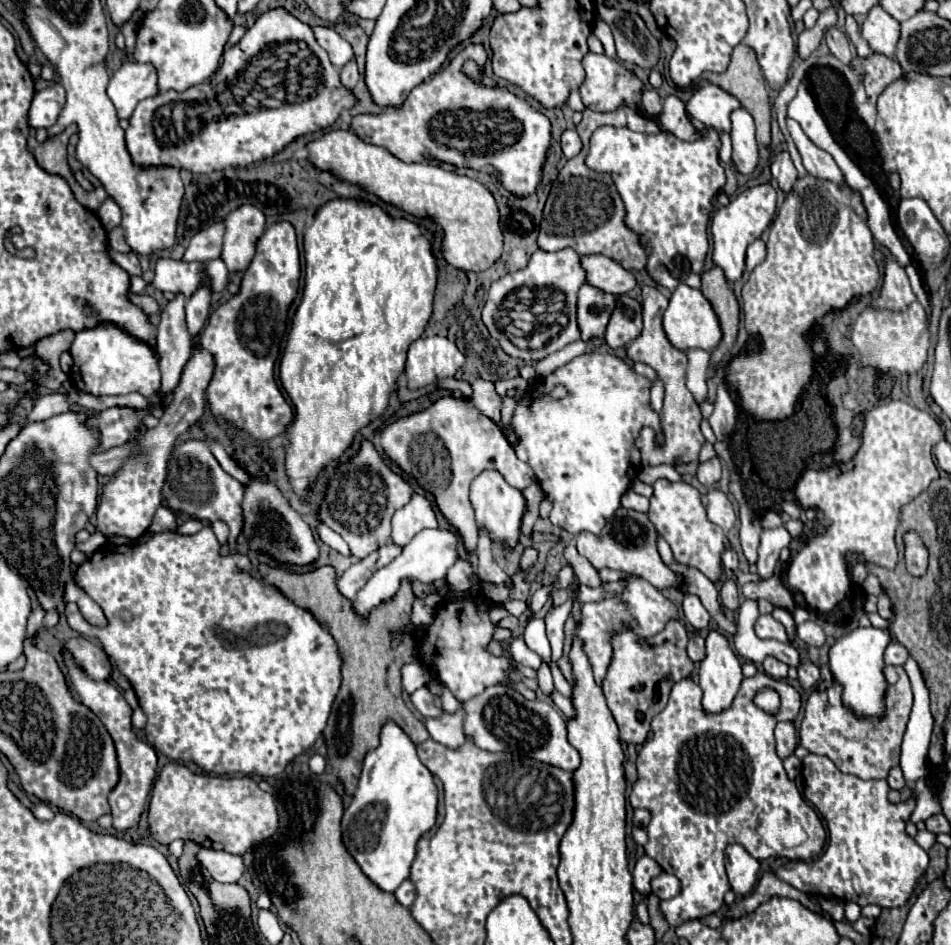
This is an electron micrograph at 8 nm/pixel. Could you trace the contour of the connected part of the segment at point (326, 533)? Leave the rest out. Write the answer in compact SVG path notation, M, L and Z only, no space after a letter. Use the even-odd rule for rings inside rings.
M320 523L318 525L318 533L320 533L320 539L326 543L326 545L330 545L332 549L336 549L336 551L340 551L342 555L346 555L346 557L350 557L350 549L348 549L348 545L346 545L346 541L336 533L336 531L332 531L328 525L324 525L324 523Z

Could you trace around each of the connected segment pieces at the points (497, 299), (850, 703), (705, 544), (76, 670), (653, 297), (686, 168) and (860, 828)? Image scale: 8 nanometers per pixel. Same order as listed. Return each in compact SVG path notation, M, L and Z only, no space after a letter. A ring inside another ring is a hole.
M538 249L538 251L530 257L530 261L528 261L528 265L526 265L524 269L514 271L514 273L508 273L508 275L504 275L502 279L498 279L498 281L492 283L492 287L490 287L490 291L488 291L486 305L484 305L484 309L482 309L482 321L484 321L484 325L488 327L490 335L500 343L500 347L502 347L510 357L518 357L518 359L524 359L524 361L540 361L540 359L544 359L546 355L550 355L550 353L566 347L568 343L580 339L578 325L576 325L576 295L578 295L578 289L580 289L582 285L584 285L584 269L580 269L580 257L578 257L578 253L576 253L574 249L562 249L562 251L556 251L556 253L546 253L546 251ZM520 287L528 287L528 289L532 289L532 291L544 289L544 287L554 287L554 289L562 291L564 297L566 297L566 317L568 317L568 323L562 327L560 335L556 335L554 339L550 339L544 347L540 347L540 349L536 349L536 351L530 351L530 349L528 349L528 351L522 351L522 349L518 349L516 345L512 345L512 343L508 341L508 337L506 337L506 335L502 333L502 329L496 325L496 313L498 313L500 303L504 301L504 297L506 297L508 293L512 293L512 291L516 291L516 289L520 289Z
M856 627L854 631L836 639L836 643L828 651L830 673L836 683L842 685L842 703L860 719L882 719L886 715L886 691L888 681L884 677L884 649L892 641L892 629L876 629L876 627Z
M658 479L654 485L654 495L650 497L648 519L654 523L656 531L670 543L672 555L678 563L690 565L702 571L710 581L718 583L722 579L722 553L732 549L728 535L706 517L706 507L702 505L702 495L688 483L672 483Z
M64 655L64 665L68 669L70 681L80 697L80 703L86 705L94 715L98 715L98 719L104 723L104 727L108 729L108 733L114 739L116 745L116 753L118 753L118 763L120 763L120 781L116 785L116 789L110 793L110 807L112 807L112 817L114 817L114 829L124 833L130 827L136 827L140 821L140 815L146 809L146 799L148 793L152 789L154 777L156 777L156 767L158 767L158 757L152 745L142 743L130 725L130 717L132 717L132 709L126 703L126 699L122 697L122 693L118 691L116 685L112 685L110 681L94 681L92 677L88 677L84 673L82 667L76 665L76 661L68 655Z
M644 287L642 299L644 299L642 301L644 329L642 329L640 337L636 337L628 345L628 357L634 363L636 361L648 363L658 373L658 377L664 381L666 395L664 395L664 407L660 411L660 423L662 423L662 429L664 429L666 443L664 443L664 447L658 447L654 443L654 431L652 429L642 429L638 439L636 439L636 447L642 453L642 463L644 465L662 465L662 463L672 465L676 459L680 459L684 463L692 463L692 461L698 461L698 453L704 445L704 435L700 433L700 421L702 421L700 407L696 405L692 393L686 387L686 353L672 347L672 343L664 337L664 329L660 325L660 317L664 313L664 309L668 307L668 297L664 297L662 291L656 289L656 287Z
M598 127L590 137L590 151L586 155L586 165L596 173L608 173L622 197L626 217L624 223L640 235L640 243L648 253L646 273L660 289L676 289L676 285L686 283L688 287L700 287L700 275L704 267L704 257L708 253L706 227L712 213L712 199L726 185L724 167L720 165L720 135L712 129L700 129L694 141L682 141L672 133L660 131L656 135L636 133L626 127Z
M810 753L802 759L802 765L804 797L828 825L828 847L810 863L790 861L782 865L778 879L806 895L832 895L842 901L856 901L860 907L868 903L878 907L904 905L928 867L928 853L906 833L906 823L916 801L890 803L886 779L864 781L842 773L828 757Z

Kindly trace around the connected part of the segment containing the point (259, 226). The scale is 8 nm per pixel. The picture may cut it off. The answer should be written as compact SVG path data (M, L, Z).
M244 205L244 209L230 213L224 225L226 233L220 259L226 263L230 273L246 271L254 257L254 245L266 227L264 213L260 209L252 209L252 205Z

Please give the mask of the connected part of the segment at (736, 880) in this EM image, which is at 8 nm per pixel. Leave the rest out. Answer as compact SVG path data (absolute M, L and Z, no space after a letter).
M728 845L726 847L726 871L736 895L748 895L758 879L760 863L742 847L742 845Z

